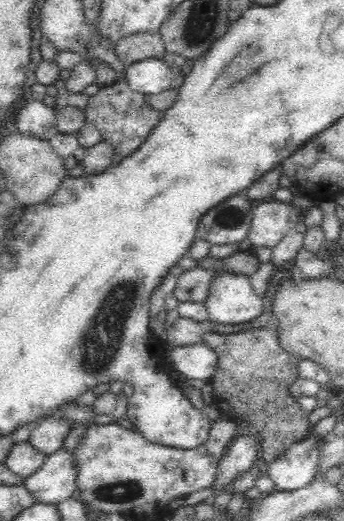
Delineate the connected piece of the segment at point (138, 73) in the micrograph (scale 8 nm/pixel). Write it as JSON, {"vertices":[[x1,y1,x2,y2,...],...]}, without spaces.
{"vertices":[[148,58,132,64,124,72,132,90,156,94,170,88,176,70,172,70,162,59]]}

